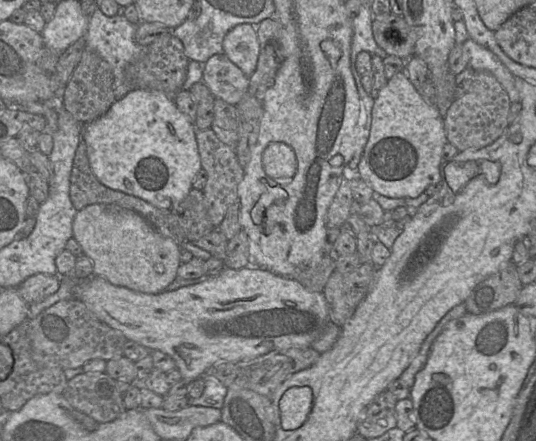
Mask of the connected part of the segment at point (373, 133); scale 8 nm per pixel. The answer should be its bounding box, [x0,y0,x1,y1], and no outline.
[357,72,446,198]

